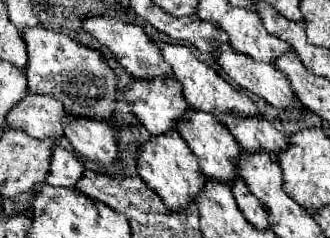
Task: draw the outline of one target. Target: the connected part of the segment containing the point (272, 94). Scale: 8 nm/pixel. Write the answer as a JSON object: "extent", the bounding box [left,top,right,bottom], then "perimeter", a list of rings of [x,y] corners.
{"extent":[214,45,302,109],"perimeter":[[[220,45],[214,51],[214,57],[226,75],[234,79],[242,89],[252,91],[274,107],[302,109],[300,101],[296,101],[292,93],[288,79],[272,63],[248,59],[248,55],[238,53],[232,49],[232,45]]]}

